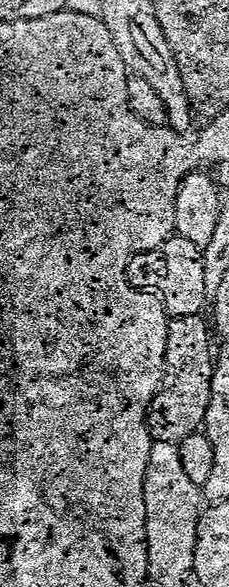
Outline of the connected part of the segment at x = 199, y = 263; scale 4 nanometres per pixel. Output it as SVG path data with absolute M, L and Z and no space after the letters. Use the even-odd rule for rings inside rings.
M175 234L155 252L137 256L130 263L128 275L131 281L134 282L146 280L145 287L150 290L156 290L171 317L201 316L208 308L206 268L208 268L208 262L202 256L202 249L197 248L192 242L188 242L183 236Z

